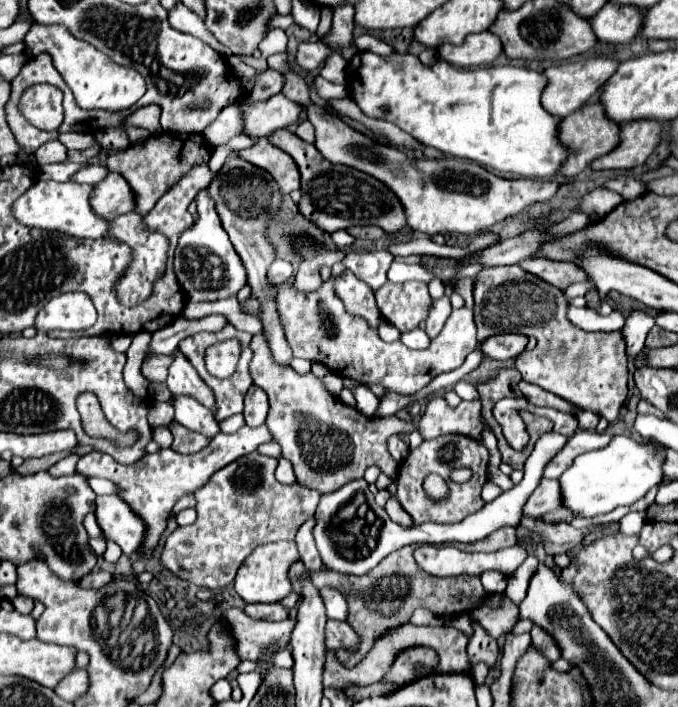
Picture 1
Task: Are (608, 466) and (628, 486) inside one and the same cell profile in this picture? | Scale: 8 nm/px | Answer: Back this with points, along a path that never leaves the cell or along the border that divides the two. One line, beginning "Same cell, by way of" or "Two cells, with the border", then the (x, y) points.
Same cell, by way of (624, 471)

